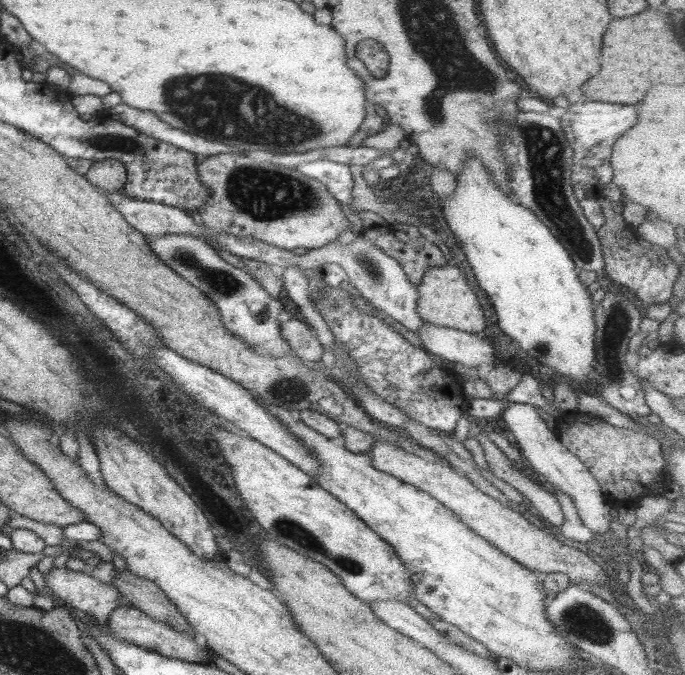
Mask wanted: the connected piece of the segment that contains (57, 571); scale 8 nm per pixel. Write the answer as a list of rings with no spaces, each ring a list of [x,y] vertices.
[[[57,564],[43,575],[45,589],[71,607],[90,614],[96,622],[105,623],[117,603],[119,592],[90,575]]]

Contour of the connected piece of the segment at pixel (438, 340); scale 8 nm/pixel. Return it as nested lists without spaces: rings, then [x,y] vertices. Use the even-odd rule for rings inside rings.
[[[422,322],[417,334],[422,346],[429,352],[467,368],[476,368],[479,364],[490,364],[495,360],[493,346],[483,336],[478,338],[475,334],[433,326],[428,322]]]

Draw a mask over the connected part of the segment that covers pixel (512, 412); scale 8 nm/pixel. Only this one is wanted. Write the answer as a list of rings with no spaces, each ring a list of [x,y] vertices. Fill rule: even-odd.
[[[509,403],[503,408],[502,418],[508,428],[508,436],[518,446],[521,458],[527,461],[542,478],[544,485],[566,494],[571,499],[581,524],[588,528],[593,536],[606,532],[611,522],[609,510],[613,505],[606,501],[598,482],[585,465],[558,442],[555,431],[547,429],[534,407],[521,403]]]

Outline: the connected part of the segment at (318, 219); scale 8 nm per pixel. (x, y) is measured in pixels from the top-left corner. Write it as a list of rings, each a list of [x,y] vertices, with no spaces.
[[[237,151],[233,154],[222,152],[205,157],[201,164],[197,164],[197,177],[199,183],[209,191],[209,198],[194,214],[197,221],[213,233],[227,231],[235,237],[259,240],[291,252],[294,248],[323,247],[331,241],[337,241],[337,237],[344,230],[350,231],[350,223],[340,210],[341,204],[327,193],[323,184],[299,174],[295,169],[287,170],[269,161],[255,162],[247,154]]]

